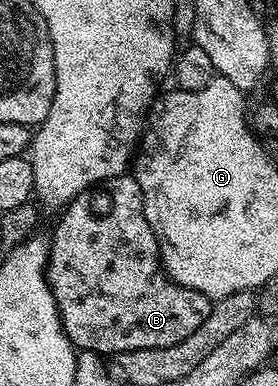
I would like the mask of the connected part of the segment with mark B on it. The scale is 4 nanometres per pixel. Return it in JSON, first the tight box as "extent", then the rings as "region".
{"extent":[46,190,213,357],"region":[[[88,190],[63,208],[64,216],[57,221],[56,232],[51,232],[50,235],[46,272],[48,288],[60,311],[60,324],[64,326],[72,346],[81,351],[95,351],[101,357],[112,357],[122,351],[158,349],[178,345],[178,341],[186,341],[186,337],[190,337],[190,333],[194,333],[194,329],[198,329],[198,325],[206,321],[213,300],[201,291],[186,289],[168,278],[160,262],[160,243],[155,231],[126,235],[128,241],[124,241],[124,247],[118,243],[110,243],[114,233],[108,233],[106,223],[98,223],[94,221],[94,217],[90,217],[90,213],[86,213],[86,199]]]}

